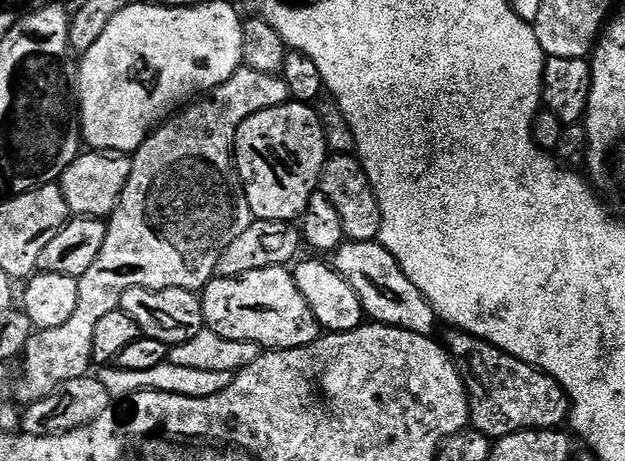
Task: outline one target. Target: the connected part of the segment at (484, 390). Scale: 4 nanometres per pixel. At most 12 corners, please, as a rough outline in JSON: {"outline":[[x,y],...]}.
{"outline":[[455,329],[442,339],[490,441],[557,429],[568,394],[546,372]]}

